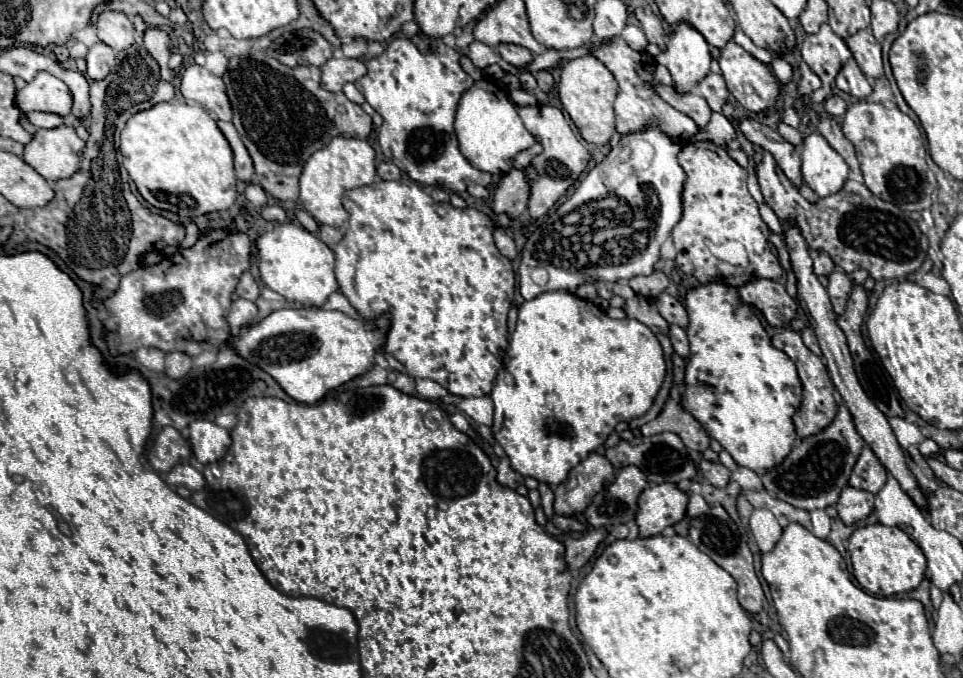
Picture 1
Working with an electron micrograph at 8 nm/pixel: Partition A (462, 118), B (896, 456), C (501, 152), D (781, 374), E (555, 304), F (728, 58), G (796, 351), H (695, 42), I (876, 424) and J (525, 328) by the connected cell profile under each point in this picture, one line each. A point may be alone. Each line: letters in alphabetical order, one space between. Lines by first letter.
A C
B I
D
E J
F
G
H

